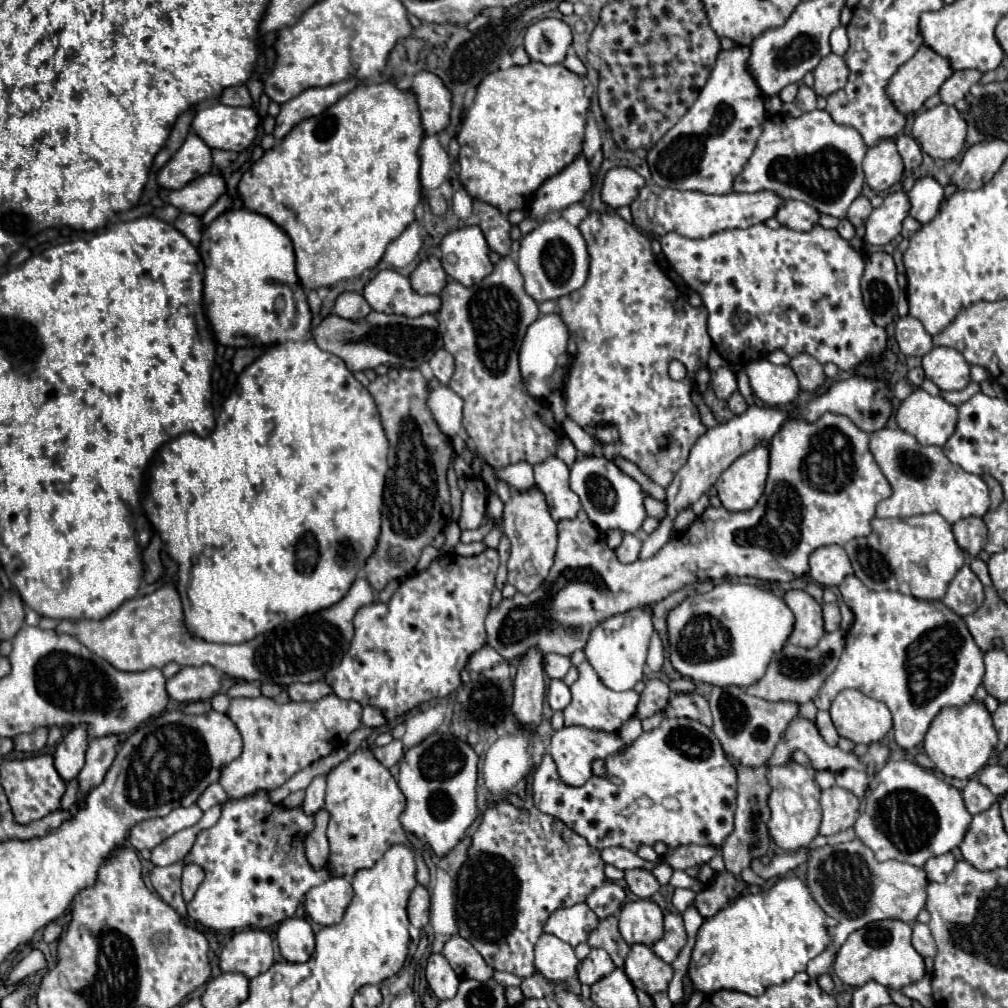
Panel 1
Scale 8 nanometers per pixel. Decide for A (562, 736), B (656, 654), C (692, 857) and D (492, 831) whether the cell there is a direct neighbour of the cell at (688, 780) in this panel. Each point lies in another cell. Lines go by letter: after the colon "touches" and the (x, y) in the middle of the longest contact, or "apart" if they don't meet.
A: touches (560, 776)
B: apart
C: touches (695, 844)
D: touches (566, 827)

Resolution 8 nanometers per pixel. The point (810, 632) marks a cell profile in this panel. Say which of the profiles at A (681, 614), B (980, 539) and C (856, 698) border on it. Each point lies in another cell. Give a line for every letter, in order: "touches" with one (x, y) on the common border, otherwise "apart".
A: touches (792, 613)
B: apart
C: apart

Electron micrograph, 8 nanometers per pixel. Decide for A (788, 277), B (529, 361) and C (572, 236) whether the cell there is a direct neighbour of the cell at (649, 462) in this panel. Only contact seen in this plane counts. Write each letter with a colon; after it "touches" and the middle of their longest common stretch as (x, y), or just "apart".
A: touches (707, 325)
B: touches (564, 323)
C: touches (587, 269)

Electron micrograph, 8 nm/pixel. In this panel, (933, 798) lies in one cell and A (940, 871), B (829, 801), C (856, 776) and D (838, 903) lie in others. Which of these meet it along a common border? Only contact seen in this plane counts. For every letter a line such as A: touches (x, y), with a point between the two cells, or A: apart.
A: touches (936, 856)
B: touches (859, 813)
C: touches (867, 788)
D: touches (885, 859)

